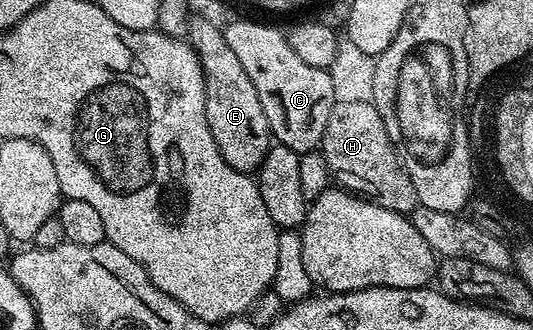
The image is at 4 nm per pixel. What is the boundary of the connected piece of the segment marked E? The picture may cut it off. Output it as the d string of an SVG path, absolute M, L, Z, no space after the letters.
M204 22L198 26L190 28L189 42L199 56L205 77L205 113L213 141L217 141L217 149L228 165L242 175L251 175L258 172L265 153L273 146L269 121L265 121L265 111L261 109L253 81L249 81L249 73L237 61L233 49L229 49L222 30Z

